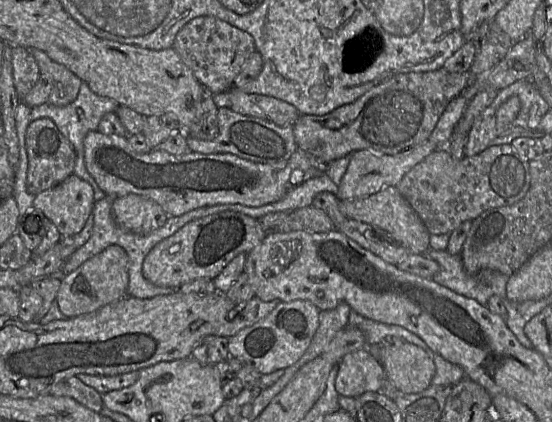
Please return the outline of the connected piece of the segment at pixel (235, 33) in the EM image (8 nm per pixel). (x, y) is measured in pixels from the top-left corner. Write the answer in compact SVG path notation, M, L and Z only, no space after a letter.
M199 16L186 23L177 33L172 47L204 88L213 94L233 87L245 61L256 51L254 39L248 32L213 16Z

